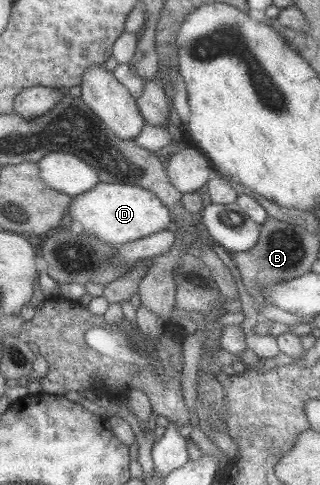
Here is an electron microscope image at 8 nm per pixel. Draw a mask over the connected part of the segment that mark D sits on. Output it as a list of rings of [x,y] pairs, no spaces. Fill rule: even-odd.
[[[100,181],[90,191],[75,196],[68,211],[70,213],[66,215],[70,215],[72,221],[78,221],[82,229],[86,229],[99,241],[115,246],[143,239],[175,226],[171,212],[154,192],[132,184]]]

